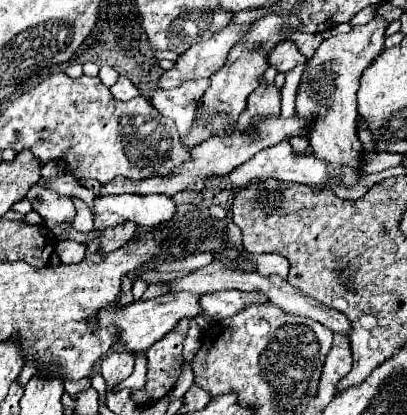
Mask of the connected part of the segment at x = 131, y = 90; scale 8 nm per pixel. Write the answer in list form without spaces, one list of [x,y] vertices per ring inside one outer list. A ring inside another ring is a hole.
[[[120,76],[118,82],[110,88],[110,92],[114,94],[116,100],[122,100],[122,102],[128,102],[128,100],[138,96],[138,88],[126,76]]]

